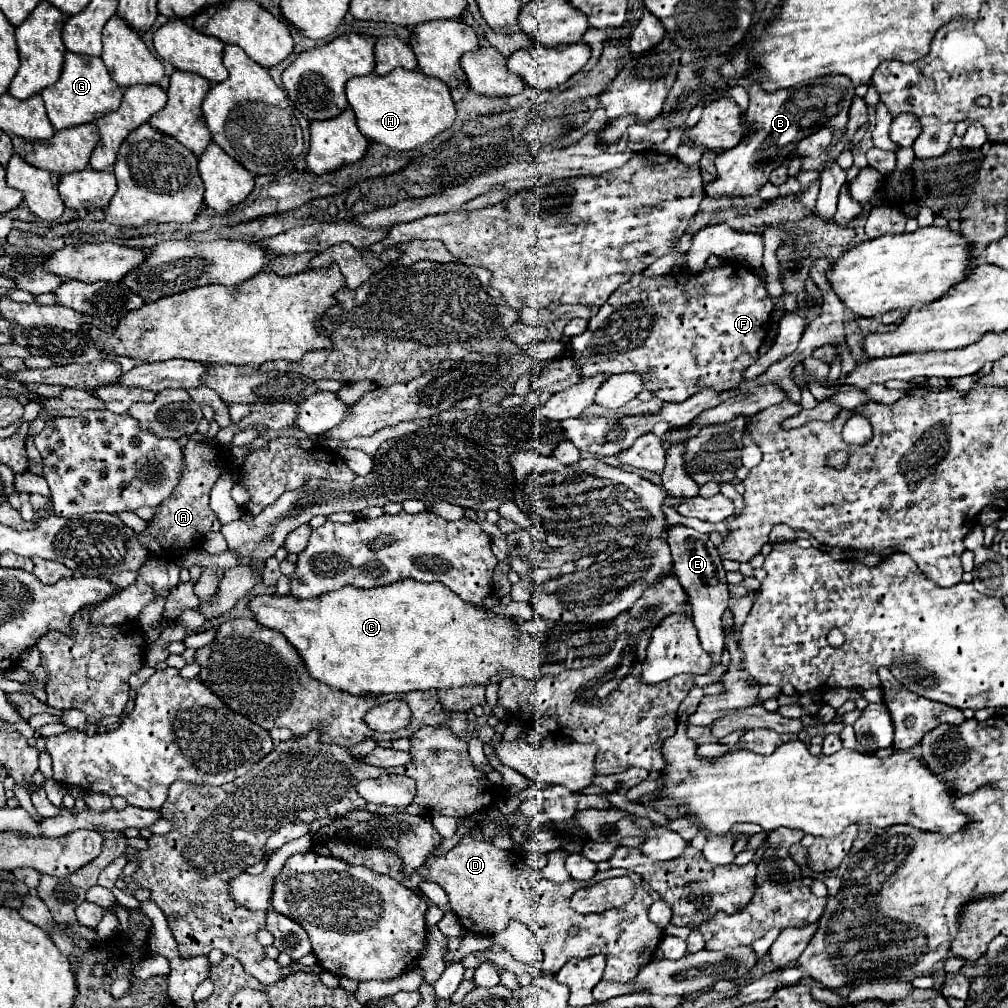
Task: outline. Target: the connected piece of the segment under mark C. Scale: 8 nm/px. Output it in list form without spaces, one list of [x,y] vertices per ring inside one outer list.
[[[400,579],[386,587],[372,589],[342,587],[304,601],[296,601],[292,595],[260,595],[250,601],[250,609],[256,621],[280,631],[296,647],[312,677],[352,695],[454,689],[466,685],[486,687],[488,683],[500,683],[512,675],[530,675],[530,679],[540,675],[540,665],[534,657],[536,639],[528,633],[520,633],[514,617],[496,615],[484,607],[470,605],[440,583]]]

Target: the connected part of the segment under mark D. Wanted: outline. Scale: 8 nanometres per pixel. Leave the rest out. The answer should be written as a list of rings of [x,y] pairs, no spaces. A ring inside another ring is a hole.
[[[464,835],[462,841],[452,847],[450,851],[442,853],[442,855],[434,855],[428,857],[428,861],[414,871],[412,875],[400,875],[402,865],[400,865],[400,857],[398,853],[390,851],[390,849],[382,849],[382,847],[364,847],[358,841],[346,841],[346,839],[314,839],[312,849],[318,855],[326,855],[326,857],[336,857],[342,859],[350,865],[364,865],[376,873],[388,875],[396,881],[400,881],[402,885],[406,885],[408,889],[416,891],[418,885],[422,881],[432,881],[438,883],[446,895],[448,895],[448,905],[450,909],[458,915],[458,919],[462,921],[462,925],[466,927],[466,931],[476,933],[476,935],[494,935],[500,933],[508,927],[510,921],[518,919],[520,923],[528,925],[530,929],[534,929],[536,937],[540,939],[543,950],[542,968],[549,974],[556,974],[568,959],[576,959],[576,957],[590,957],[594,953],[602,953],[606,957],[606,969],[604,969],[604,981],[620,981],[626,983],[632,977],[638,975],[640,967],[644,963],[650,963],[654,957],[654,951],[658,947],[658,943],[662,941],[662,929],[658,925],[654,925],[648,919],[648,909],[652,905],[652,897],[648,891],[638,891],[626,905],[622,907],[607,910],[603,913],[590,913],[590,915],[580,915],[570,907],[570,899],[574,895],[574,891],[578,889],[578,881],[570,879],[566,883],[554,883],[550,879],[544,877],[542,871],[530,867],[528,863],[524,863],[520,859],[520,855],[516,851],[504,851],[498,849],[492,839],[476,839],[472,835]]]

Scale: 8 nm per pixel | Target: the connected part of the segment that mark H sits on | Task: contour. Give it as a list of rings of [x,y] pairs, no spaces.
[[[394,69],[382,77],[374,73],[352,77],[346,83],[346,95],[356,113],[360,133],[368,141],[382,143],[394,151],[408,151],[424,145],[444,129],[452,127],[456,117],[456,107],[448,85],[420,71]]]

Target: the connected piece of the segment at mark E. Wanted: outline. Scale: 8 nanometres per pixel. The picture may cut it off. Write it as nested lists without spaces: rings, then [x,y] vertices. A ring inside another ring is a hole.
[[[684,525],[668,527],[668,545],[672,549],[676,577],[692,605],[692,621],[698,629],[700,643],[704,645],[704,649],[708,649],[708,653],[712,653],[712,657],[716,657],[716,665],[718,665],[722,649],[724,649],[724,633],[720,627],[720,617],[722,617],[724,609],[728,607],[728,599],[730,599],[722,559],[718,557],[718,551],[716,551],[714,543],[708,539],[708,535],[698,533]]]

